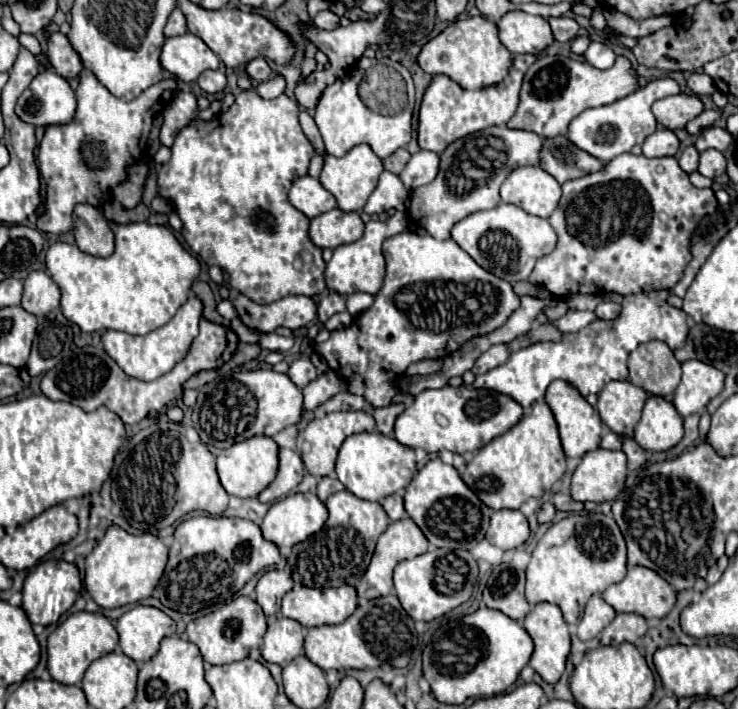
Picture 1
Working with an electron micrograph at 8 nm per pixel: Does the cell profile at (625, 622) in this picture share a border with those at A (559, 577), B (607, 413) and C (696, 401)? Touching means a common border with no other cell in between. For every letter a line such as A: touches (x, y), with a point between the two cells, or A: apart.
A: apart
B: apart
C: apart

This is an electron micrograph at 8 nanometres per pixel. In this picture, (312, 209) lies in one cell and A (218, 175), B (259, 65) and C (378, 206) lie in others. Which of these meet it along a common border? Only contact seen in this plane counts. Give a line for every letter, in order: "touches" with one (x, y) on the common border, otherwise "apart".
A: touches (291, 203)
B: apart
C: apart

